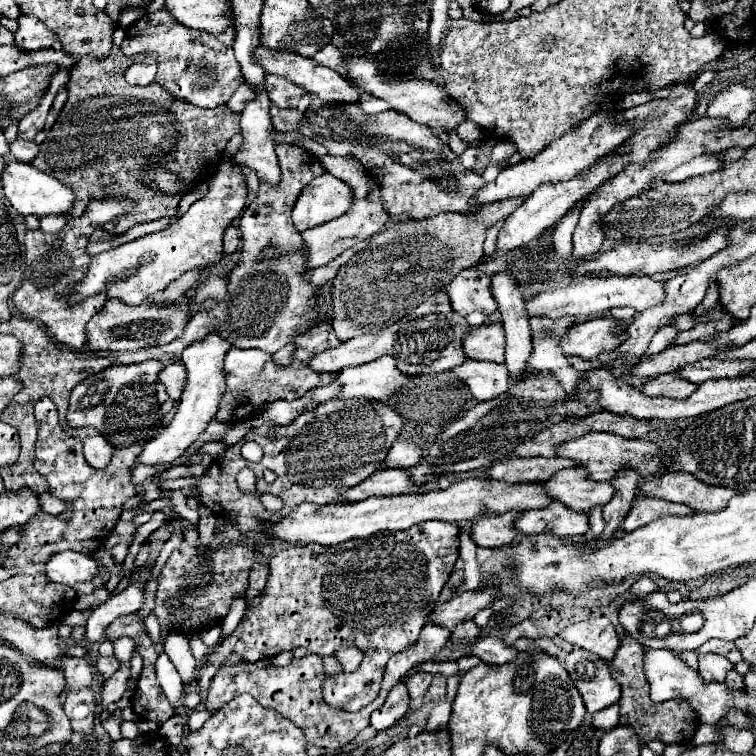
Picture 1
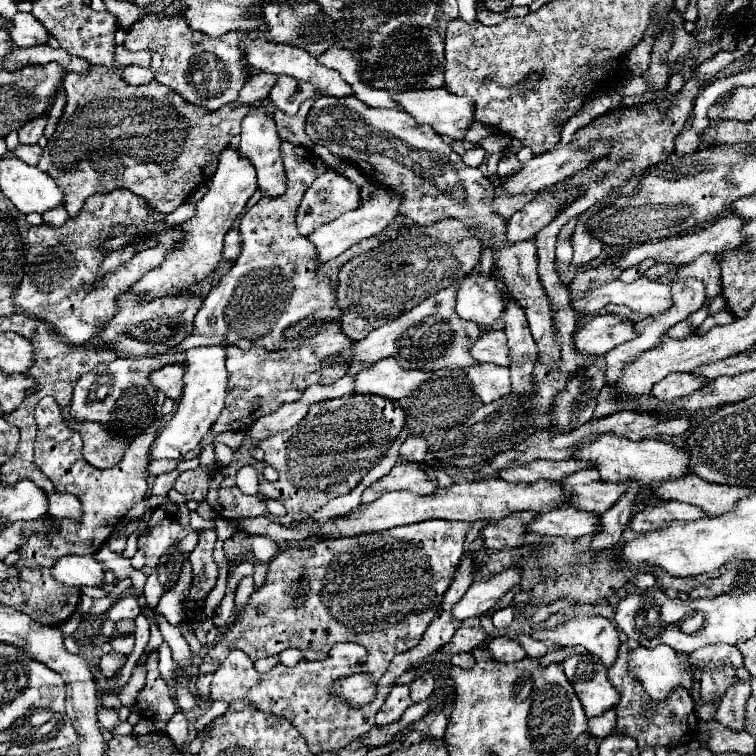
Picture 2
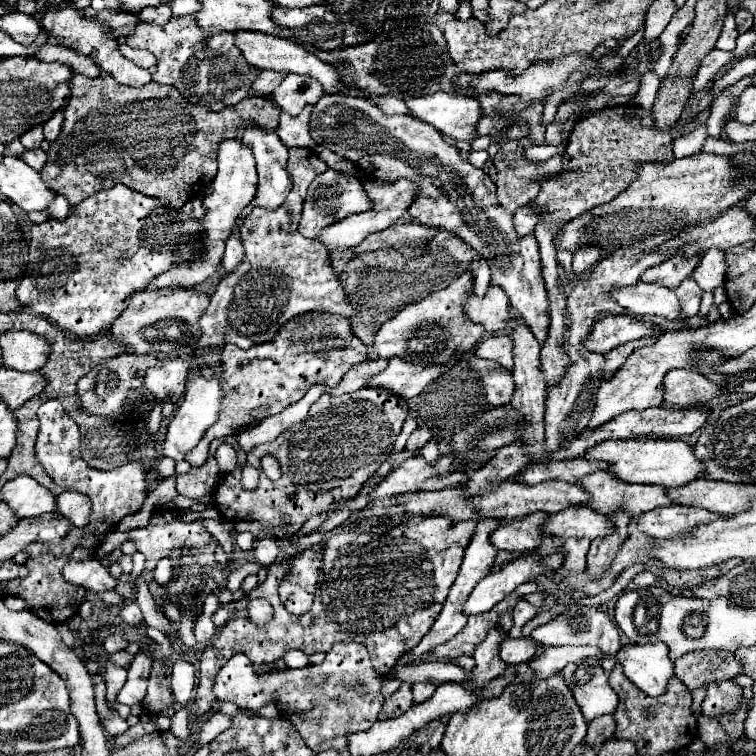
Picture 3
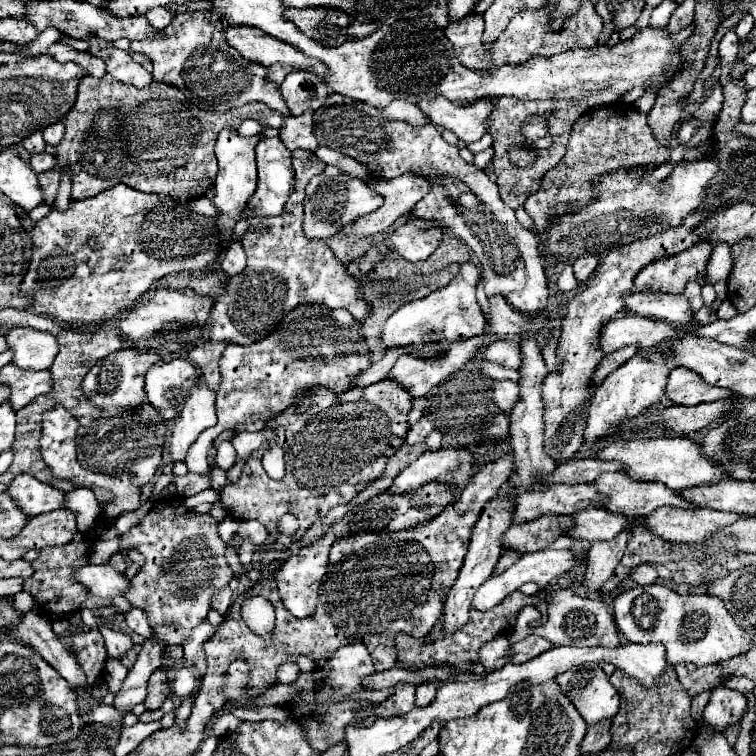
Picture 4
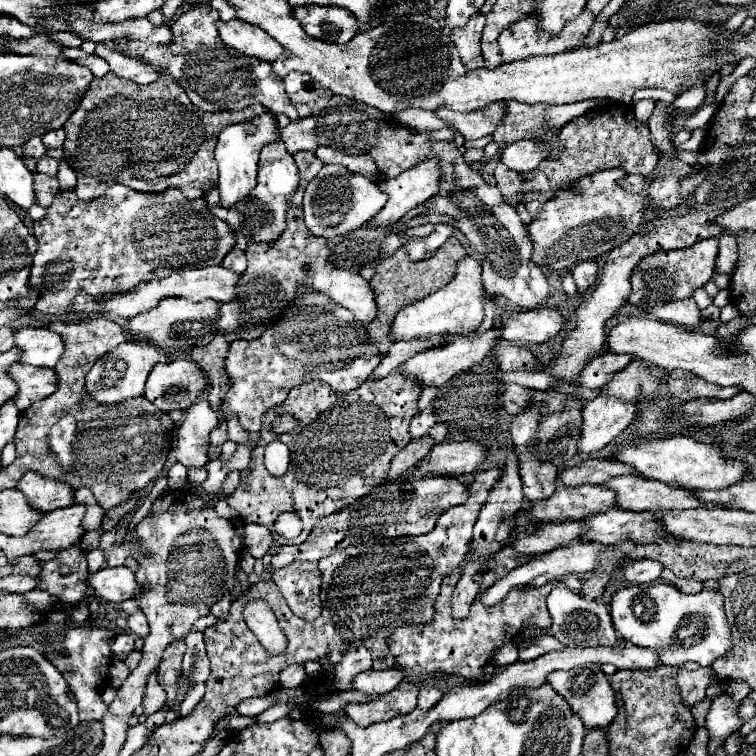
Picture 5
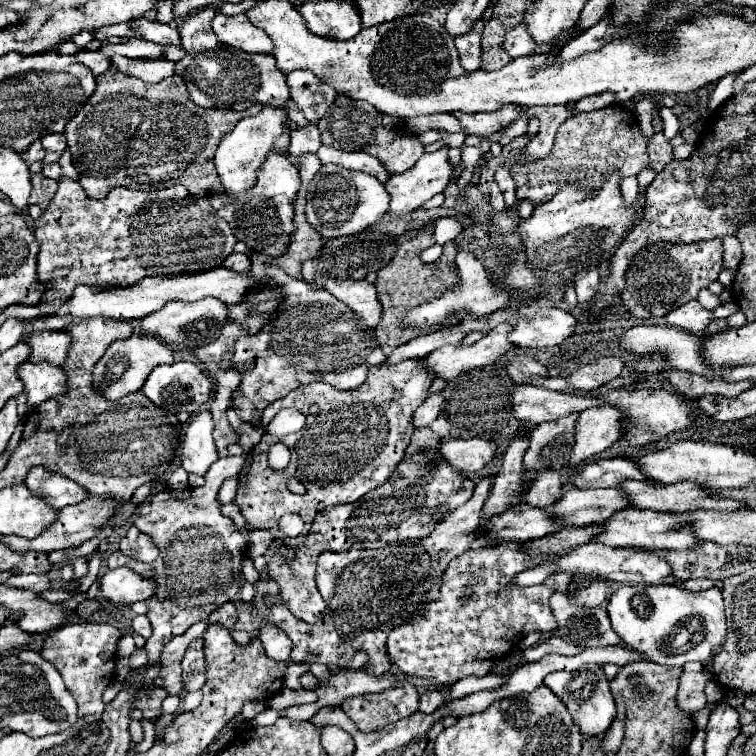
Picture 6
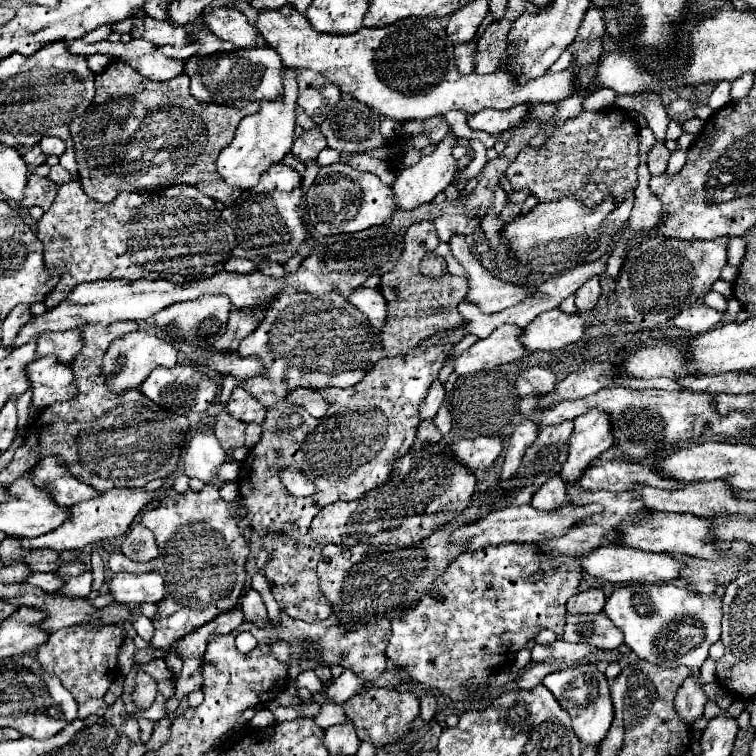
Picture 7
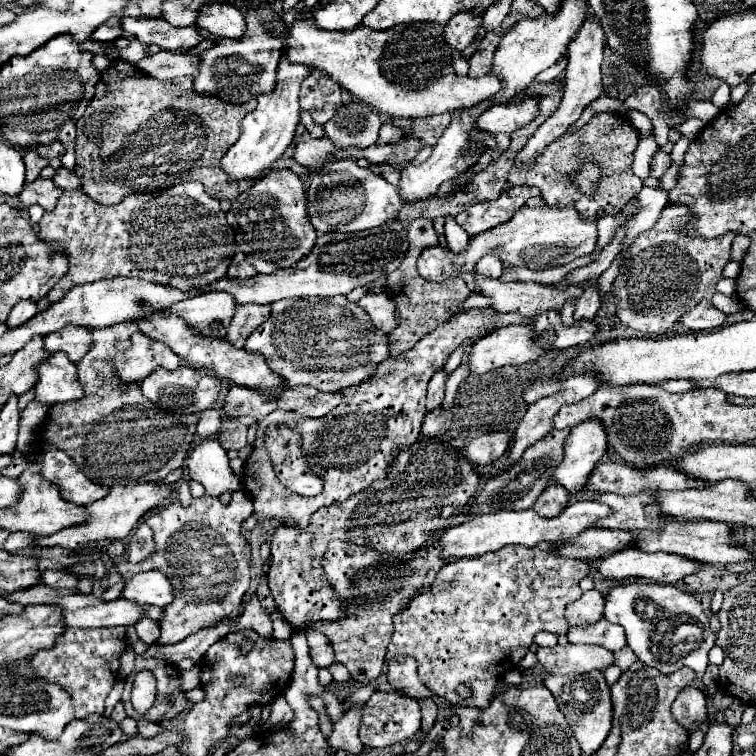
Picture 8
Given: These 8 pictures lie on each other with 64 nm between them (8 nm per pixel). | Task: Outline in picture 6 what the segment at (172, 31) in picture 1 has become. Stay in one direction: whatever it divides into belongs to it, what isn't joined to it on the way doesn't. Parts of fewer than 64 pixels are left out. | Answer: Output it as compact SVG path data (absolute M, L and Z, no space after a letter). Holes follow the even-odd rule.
M208 6L200 12L194 12L194 16L188 16L178 26L186 56L180 62L176 62L176 74L184 76L192 102L202 108L232 108L232 110L246 110L256 102L270 104L270 106L284 106L288 108L288 116L294 124L306 126L308 120L302 116L298 106L290 100L286 76L276 68L274 56L246 54L242 50L234 50L222 44L210 28L210 20L214 18L214 14L216 10ZM130 38L128 42L112 44L112 50L110 50L110 44L106 44L106 46L102 46L100 50L102 50L102 52L108 52L110 56L112 56L112 54L122 54L122 56L128 56L128 58L150 58L150 60L164 58L162 46L158 46L158 44L154 44L154 42L140 40L140 38ZM260 76L268 76L268 78L260 78Z

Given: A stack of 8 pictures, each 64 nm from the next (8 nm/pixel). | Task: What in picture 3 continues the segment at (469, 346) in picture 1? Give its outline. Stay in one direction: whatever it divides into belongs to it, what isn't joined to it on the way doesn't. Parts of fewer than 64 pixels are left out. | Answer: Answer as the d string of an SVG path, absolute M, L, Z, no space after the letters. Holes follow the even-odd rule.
M502 334L488 336L476 350L478 358L488 358L498 364L502 364L506 370L514 368L514 356L512 356L512 340Z

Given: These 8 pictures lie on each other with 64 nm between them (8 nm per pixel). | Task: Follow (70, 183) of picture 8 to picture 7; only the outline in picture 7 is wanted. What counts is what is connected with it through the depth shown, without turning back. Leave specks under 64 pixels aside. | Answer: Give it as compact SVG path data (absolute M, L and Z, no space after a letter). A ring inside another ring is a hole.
M60 164L50 168L50 176L48 176L48 178L50 178L52 182L56 182L58 186L62 186L62 184L68 184L68 182L72 182L72 180L74 180L74 176L72 176L68 170L64 170Z

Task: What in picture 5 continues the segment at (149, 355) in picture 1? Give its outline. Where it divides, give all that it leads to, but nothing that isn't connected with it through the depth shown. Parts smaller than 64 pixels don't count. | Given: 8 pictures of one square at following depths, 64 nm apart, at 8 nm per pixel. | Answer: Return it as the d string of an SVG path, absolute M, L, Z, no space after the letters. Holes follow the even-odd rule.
M298 152L294 156L294 162L300 170L300 186L288 208L288 218L286 218L288 228L280 236L280 240L276 240L274 244L254 244L254 242L248 244L248 248L246 248L248 270L242 274L242 280L236 288L236 298L232 302L220 304L220 318L218 318L220 332L234 330L244 340L258 338L266 328L270 328L270 324L274 324L278 320L278 316L290 304L290 300L294 300L298 286L310 286L318 292L324 292L336 304L342 304L344 308L354 312L354 316L358 320L362 320L364 324L370 324L378 314L374 290L370 288L370 284L360 274L352 274L348 270L334 268L328 262L326 240L312 236L304 224L304 218L302 218L304 188L324 166L322 160L314 152ZM306 266L310 266L310 270Z

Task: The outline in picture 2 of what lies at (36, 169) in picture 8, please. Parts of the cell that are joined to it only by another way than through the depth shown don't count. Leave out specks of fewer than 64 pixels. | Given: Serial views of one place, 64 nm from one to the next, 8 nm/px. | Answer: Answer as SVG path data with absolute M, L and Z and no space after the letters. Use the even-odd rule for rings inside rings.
M38 118L38 120L32 120L30 124L26 124L18 136L20 136L20 142L22 144L38 144L40 136L44 134L44 126L46 126L46 118Z

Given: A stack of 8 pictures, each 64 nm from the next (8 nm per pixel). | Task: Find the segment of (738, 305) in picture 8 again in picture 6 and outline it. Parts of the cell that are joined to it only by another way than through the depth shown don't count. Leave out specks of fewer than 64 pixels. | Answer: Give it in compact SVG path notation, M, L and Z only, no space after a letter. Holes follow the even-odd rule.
M702 290L700 296L698 296L698 302L708 310L714 310L714 308L720 306L720 298L716 294L712 294L710 290Z

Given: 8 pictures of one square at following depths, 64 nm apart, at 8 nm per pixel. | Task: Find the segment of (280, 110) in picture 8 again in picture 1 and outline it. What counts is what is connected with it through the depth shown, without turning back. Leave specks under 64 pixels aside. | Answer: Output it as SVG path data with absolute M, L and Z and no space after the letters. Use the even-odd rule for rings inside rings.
M222 158L216 174L208 182L208 192L202 200L194 202L182 218L178 218L172 226L168 226L162 232L154 232L142 238L136 238L128 244L122 244L114 250L102 252L92 258L92 266L86 272L86 278L78 282L70 302L80 302L86 296L94 296L98 292L106 292L108 298L120 298L126 300L126 304L138 306L146 298L150 298L154 292L164 290L170 282L178 280L184 272L190 270L202 270L210 268L220 262L222 258L222 236L224 230L230 226L230 222L240 216L240 212L246 206L246 196L248 196L248 186L246 186L246 176L242 174L242 168L236 166L230 158ZM134 268L136 274L132 274L126 280L116 280L110 282L118 272Z

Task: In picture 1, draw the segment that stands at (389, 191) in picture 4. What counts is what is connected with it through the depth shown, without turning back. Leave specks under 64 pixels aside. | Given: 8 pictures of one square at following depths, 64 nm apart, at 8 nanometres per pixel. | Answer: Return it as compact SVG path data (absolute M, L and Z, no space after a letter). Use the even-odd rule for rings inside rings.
M370 186L370 196L366 196L364 200L358 200L344 216L330 220L326 224L320 224L316 228L310 228L306 232L302 232L302 238L306 242L306 256L308 256L308 266L316 268L316 266L324 266L330 260L334 260L338 254L342 254L346 248L352 248L356 242L366 240L378 232L382 232L382 228L386 226L386 222L390 222L390 214L384 210L382 204L382 194L380 194L380 186Z

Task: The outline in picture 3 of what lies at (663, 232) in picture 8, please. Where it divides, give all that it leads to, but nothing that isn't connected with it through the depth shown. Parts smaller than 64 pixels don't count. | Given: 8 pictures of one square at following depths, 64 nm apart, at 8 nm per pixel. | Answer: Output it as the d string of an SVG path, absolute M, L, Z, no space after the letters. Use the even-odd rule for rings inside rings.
M700 254L698 256L672 256L670 260L654 266L654 268L648 268L642 276L640 276L640 282L646 282L646 284L658 284L658 286L666 286L666 288L678 288L678 284L686 278L690 278L690 274L694 272L694 268L698 266L700 262Z

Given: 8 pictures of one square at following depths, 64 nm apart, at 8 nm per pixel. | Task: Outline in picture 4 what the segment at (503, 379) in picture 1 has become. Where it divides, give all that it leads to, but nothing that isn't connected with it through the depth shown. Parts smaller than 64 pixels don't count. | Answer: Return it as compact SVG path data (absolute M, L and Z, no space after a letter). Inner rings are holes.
M504 380L504 382L494 382L492 386L492 394L494 394L494 402L510 414L510 410L514 408L514 404L520 400L520 388L516 382L510 382L510 380Z

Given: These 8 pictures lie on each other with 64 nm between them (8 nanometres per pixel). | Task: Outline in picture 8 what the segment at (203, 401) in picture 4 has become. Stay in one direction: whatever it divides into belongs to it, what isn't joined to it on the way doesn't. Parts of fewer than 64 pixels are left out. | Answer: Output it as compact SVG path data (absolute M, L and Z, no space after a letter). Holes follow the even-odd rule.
M216 438L196 444L184 464L188 476L200 482L208 496L220 498L224 492L236 492L242 488L240 476L232 472L230 458Z

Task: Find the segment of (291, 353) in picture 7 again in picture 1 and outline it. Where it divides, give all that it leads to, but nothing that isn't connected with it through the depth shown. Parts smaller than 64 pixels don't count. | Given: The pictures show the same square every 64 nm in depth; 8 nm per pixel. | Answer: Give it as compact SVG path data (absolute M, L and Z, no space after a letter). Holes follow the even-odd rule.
M318 324L308 328L306 332L296 336L296 348L292 354L292 362L288 366L280 366L272 360L272 354L262 352L262 350L240 350L240 348L230 348L224 360L224 372L226 372L226 394L222 398L220 410L216 414L216 420L220 422L242 422L248 418L256 418L262 414L270 402L274 400L296 400L302 398L304 392L308 392L314 386L324 386L338 376L338 372L314 372L308 362L312 356L324 352L326 348L336 348L342 344L342 340L336 338L334 328L330 324Z

